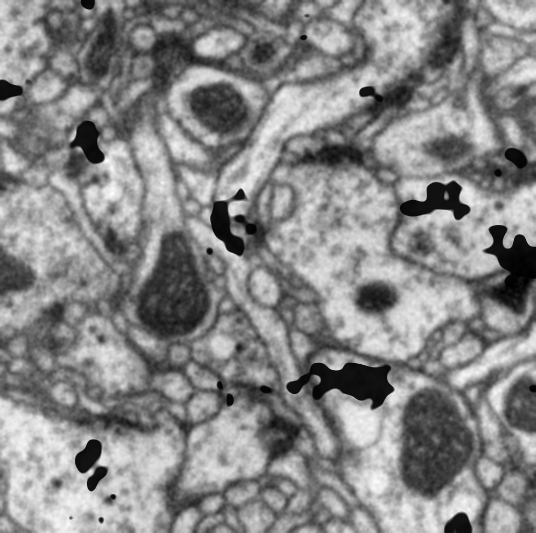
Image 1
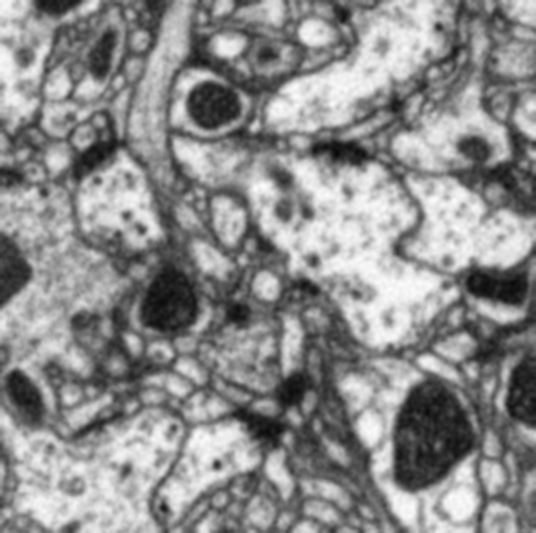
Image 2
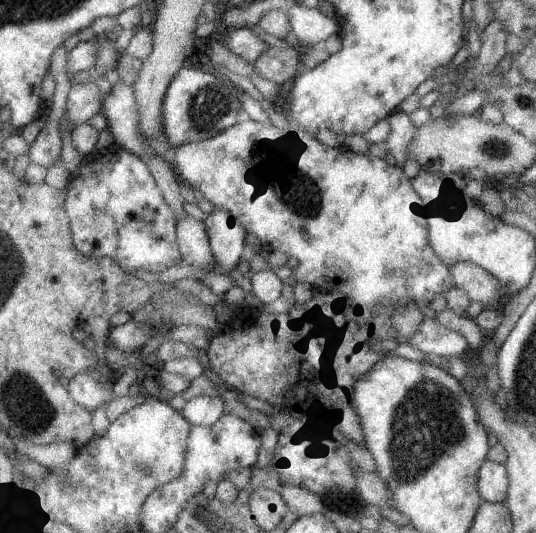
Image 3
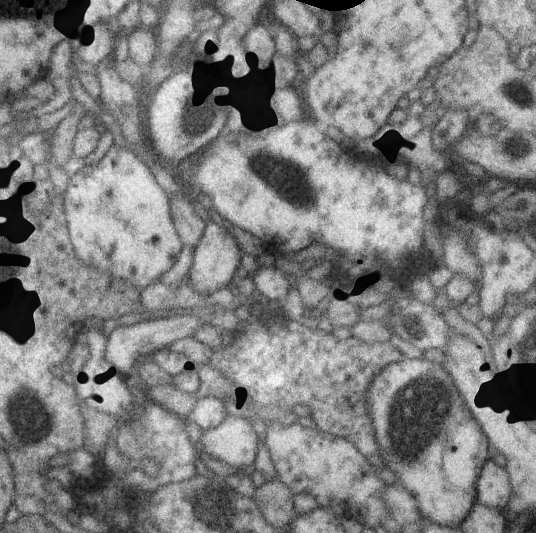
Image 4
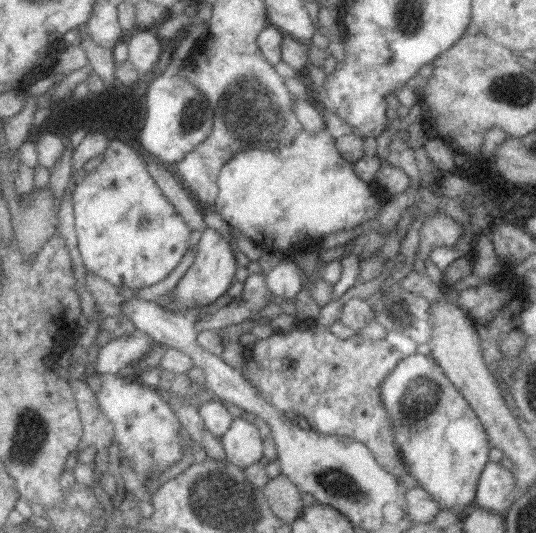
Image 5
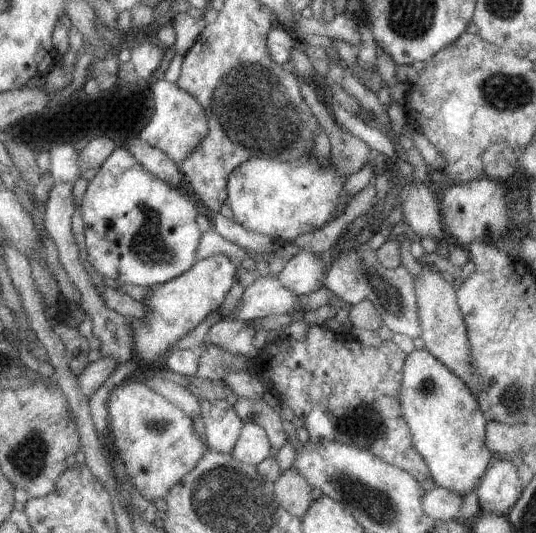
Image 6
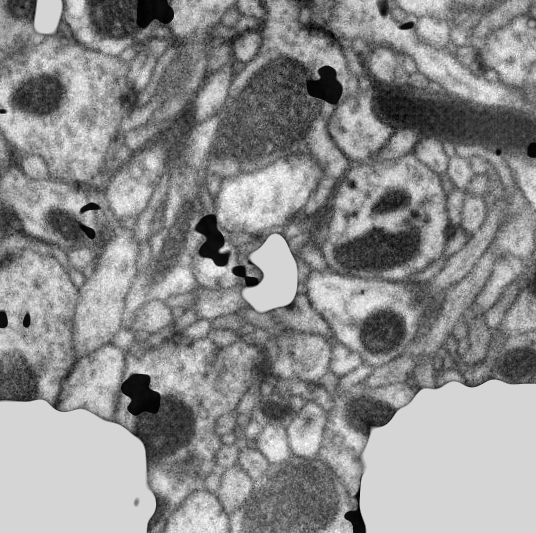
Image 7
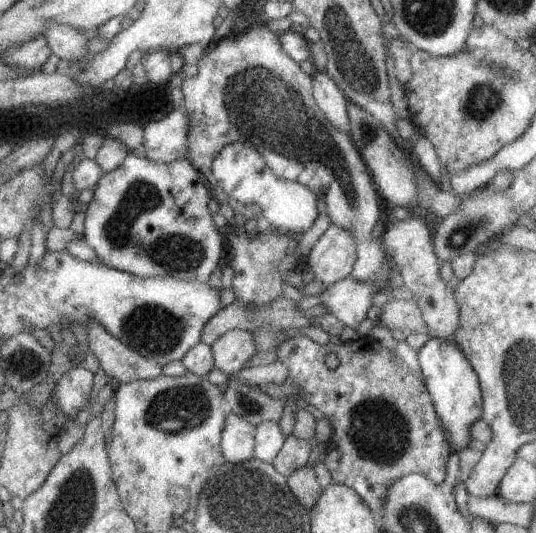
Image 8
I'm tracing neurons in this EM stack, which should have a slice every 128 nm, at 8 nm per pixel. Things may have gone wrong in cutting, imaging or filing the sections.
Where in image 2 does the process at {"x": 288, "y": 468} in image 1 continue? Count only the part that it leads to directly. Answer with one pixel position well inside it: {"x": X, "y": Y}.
{"x": 308, "y": 487}

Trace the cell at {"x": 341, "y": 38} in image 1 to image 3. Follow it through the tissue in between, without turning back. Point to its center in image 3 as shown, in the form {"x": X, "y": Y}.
{"x": 311, "y": 27}

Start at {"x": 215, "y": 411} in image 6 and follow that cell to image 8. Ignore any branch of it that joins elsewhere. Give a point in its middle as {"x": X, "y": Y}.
{"x": 237, "y": 441}

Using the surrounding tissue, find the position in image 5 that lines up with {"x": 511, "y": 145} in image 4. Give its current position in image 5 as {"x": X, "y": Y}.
{"x": 511, "y": 145}

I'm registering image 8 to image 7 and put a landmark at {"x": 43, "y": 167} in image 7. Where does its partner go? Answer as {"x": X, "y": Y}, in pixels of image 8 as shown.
{"x": 492, "y": 167}

